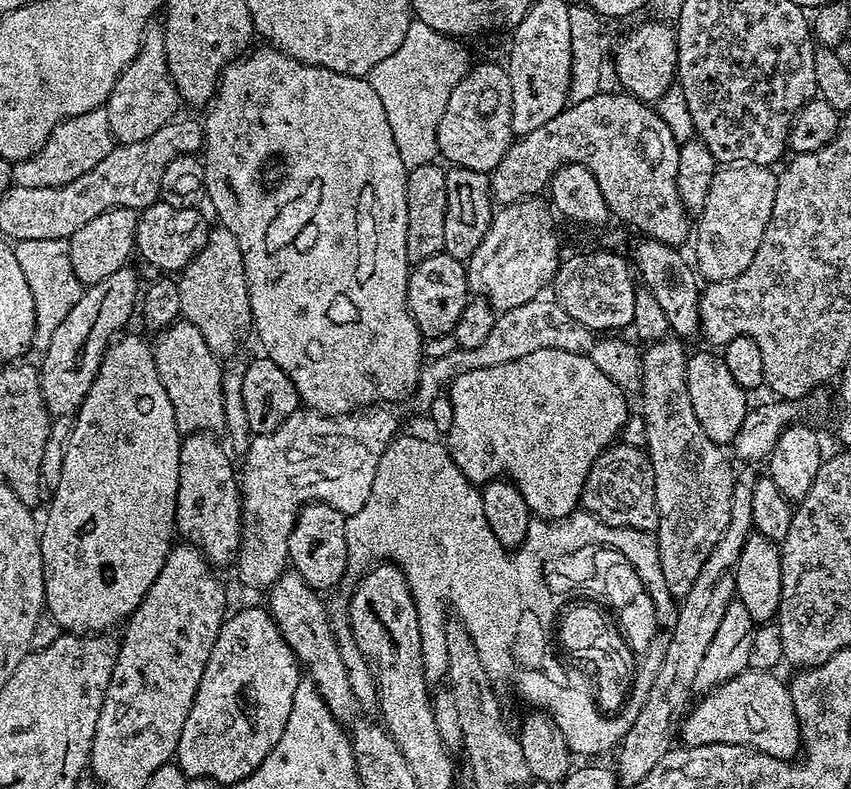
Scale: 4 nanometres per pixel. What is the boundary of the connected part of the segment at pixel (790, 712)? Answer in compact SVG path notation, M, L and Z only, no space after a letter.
M745 670L725 684L703 693L689 707L680 725L679 739L690 748L707 744L747 744L762 754L795 761L802 752L800 723L794 710L791 687L785 681L783 684L776 675L775 671Z

